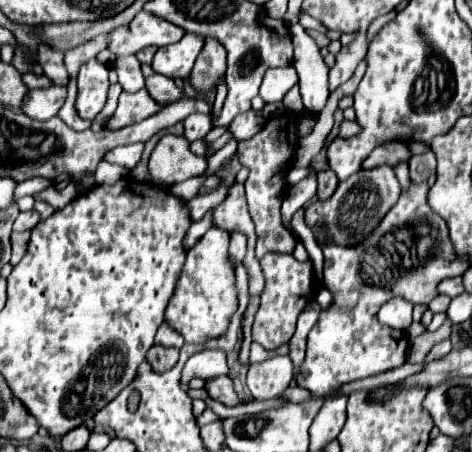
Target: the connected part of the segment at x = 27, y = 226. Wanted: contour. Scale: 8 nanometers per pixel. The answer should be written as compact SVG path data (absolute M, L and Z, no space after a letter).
M29 210L29 212L21 212L13 224L15 232L23 232L23 230L31 230L35 224L39 222L39 212L37 210Z

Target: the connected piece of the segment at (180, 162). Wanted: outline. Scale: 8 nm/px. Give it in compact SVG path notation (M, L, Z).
M167 134L161 142L155 144L149 158L149 176L151 180L161 180L171 184L185 182L191 176L203 174L207 160L195 156L189 150L189 140L183 136Z

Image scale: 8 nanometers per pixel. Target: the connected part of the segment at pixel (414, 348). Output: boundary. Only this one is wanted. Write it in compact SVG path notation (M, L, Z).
M449 320L439 330L435 330L435 332L425 330L421 336L417 336L415 340L411 340L409 350L407 350L407 362L411 362L411 364L423 364L425 362L425 356L429 354L429 350L437 342L447 340L449 334L451 334L451 322Z

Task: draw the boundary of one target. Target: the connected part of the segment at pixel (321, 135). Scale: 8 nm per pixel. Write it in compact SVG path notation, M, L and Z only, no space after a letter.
M363 60L355 74L345 82L341 84L335 92L332 92L327 100L327 103L323 110L319 113L318 121L313 128L312 132L303 138L300 138L295 148L293 165L298 167L307 168L312 159L321 151L325 146L325 141L334 125L333 114L337 109L338 102L343 96L353 96L355 94L355 88L359 86L359 80L363 78L363 72L365 72L365 66L367 62Z

